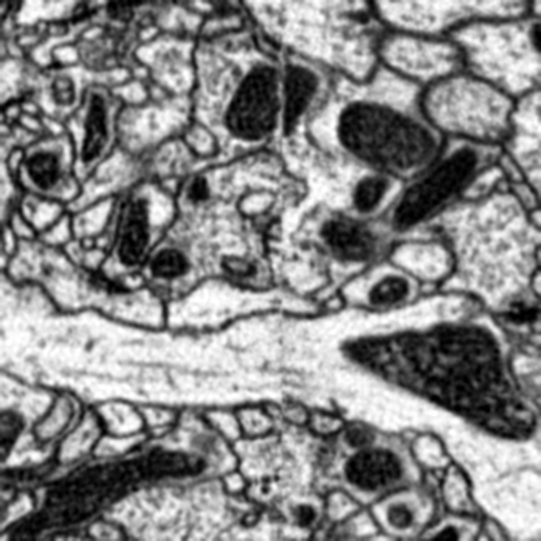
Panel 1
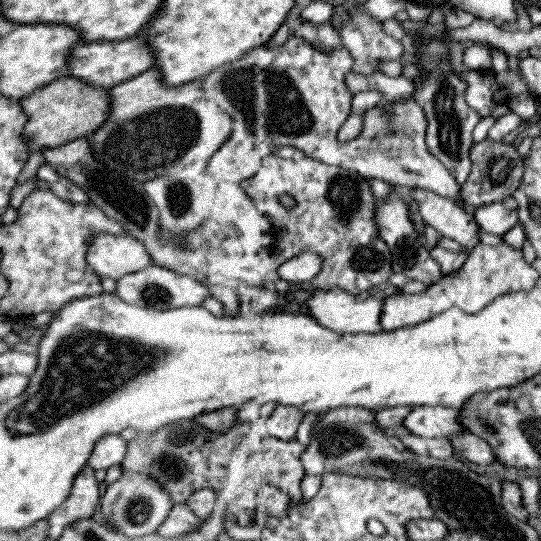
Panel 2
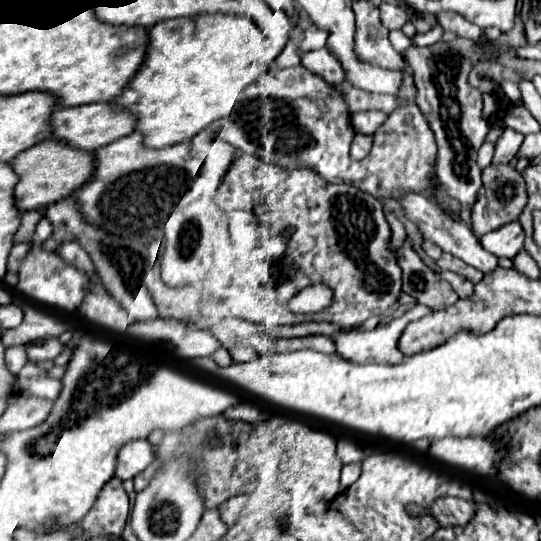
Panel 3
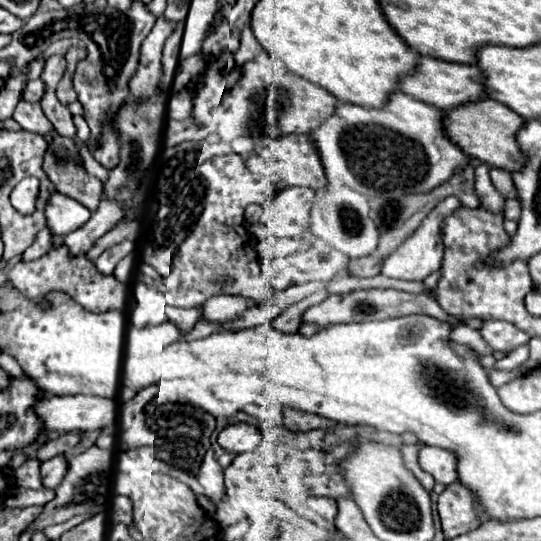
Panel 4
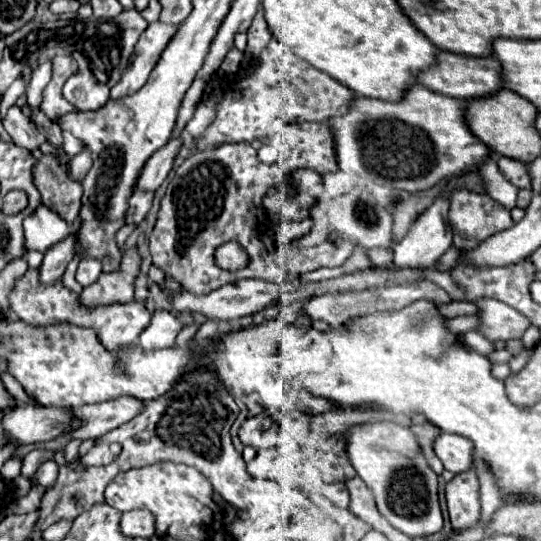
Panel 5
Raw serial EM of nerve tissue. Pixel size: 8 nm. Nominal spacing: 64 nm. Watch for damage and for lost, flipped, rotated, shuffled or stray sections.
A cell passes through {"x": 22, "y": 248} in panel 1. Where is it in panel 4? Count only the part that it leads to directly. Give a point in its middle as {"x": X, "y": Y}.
{"x": 55, "y": 272}

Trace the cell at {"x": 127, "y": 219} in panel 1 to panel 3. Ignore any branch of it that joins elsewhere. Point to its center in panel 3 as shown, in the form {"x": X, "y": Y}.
{"x": 428, "y": 289}

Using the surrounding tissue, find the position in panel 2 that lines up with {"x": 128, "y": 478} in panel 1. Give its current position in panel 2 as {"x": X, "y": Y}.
{"x": 412, "y": 478}

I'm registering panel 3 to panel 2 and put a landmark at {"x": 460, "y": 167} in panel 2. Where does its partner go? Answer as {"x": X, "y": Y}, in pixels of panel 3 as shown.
{"x": 468, "y": 189}

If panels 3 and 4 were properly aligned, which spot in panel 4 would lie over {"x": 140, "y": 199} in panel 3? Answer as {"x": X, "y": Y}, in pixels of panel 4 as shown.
{"x": 386, "y": 155}

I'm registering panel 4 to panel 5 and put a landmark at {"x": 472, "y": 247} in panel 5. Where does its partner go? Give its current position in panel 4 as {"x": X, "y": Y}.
{"x": 462, "y": 259}

